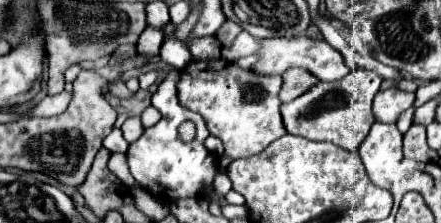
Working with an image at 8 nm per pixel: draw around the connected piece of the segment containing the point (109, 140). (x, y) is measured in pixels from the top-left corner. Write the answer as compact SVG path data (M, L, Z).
M113 128L113 132L105 138L103 146L105 146L107 150L111 150L111 152L125 152L125 150L129 148L129 144L125 142L125 138L123 138L123 134L121 134L119 128Z

